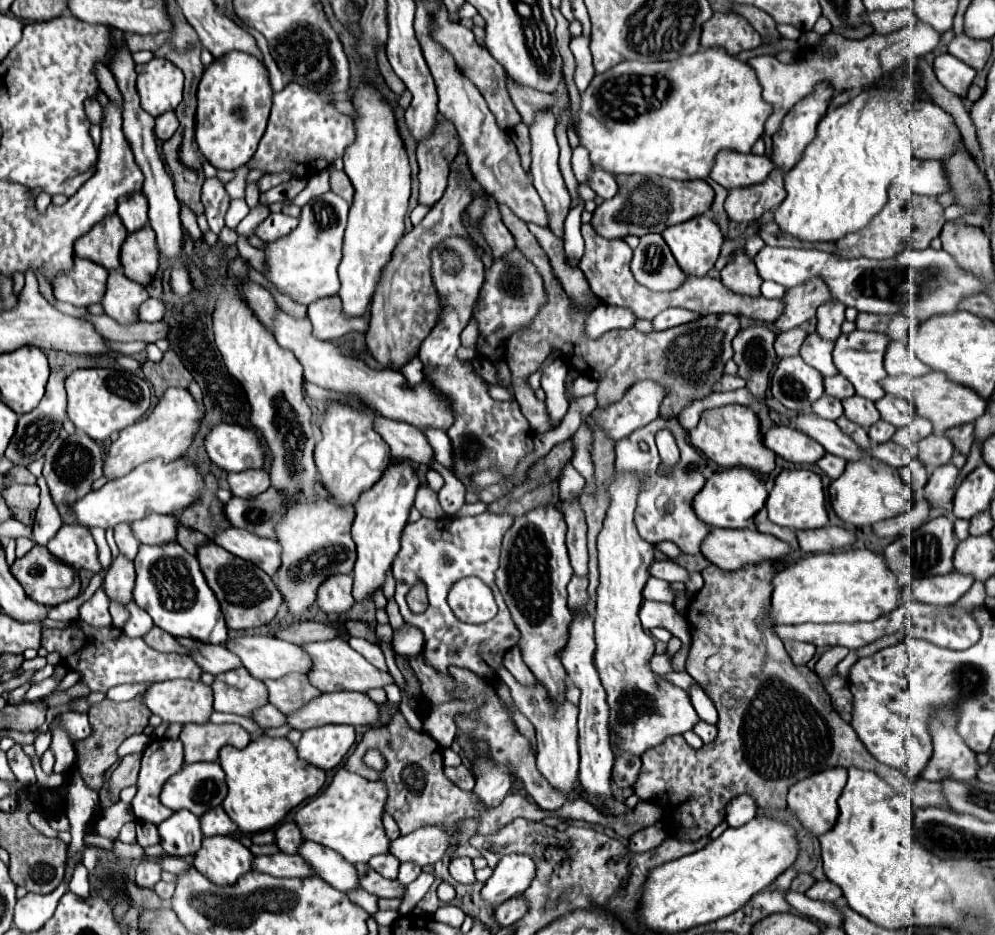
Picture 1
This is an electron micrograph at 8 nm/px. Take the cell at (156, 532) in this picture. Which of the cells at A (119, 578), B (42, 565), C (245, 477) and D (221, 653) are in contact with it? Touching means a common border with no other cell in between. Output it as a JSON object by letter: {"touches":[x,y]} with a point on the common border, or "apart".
{"A":"apart","B":"apart","C":"apart","D":"apart"}

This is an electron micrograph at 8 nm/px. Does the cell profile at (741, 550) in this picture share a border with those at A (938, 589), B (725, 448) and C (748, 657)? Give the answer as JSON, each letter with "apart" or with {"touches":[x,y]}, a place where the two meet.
{"A":"apart","B":"apart","C":{"touches":[741,566]}}

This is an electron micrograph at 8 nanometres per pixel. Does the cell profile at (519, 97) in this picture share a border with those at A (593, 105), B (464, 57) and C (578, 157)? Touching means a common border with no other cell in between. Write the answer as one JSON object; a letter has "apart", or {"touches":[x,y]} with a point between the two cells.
{"A":"apart","B":{"touches":[511,98]},"C":"apart"}

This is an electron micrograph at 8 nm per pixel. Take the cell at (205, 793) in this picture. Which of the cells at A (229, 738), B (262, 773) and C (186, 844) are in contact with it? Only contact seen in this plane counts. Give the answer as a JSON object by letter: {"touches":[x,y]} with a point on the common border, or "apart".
{"A":{"touches":[201,761]},"B":{"touches":[225,781]},"C":{"touches":[189,811]}}

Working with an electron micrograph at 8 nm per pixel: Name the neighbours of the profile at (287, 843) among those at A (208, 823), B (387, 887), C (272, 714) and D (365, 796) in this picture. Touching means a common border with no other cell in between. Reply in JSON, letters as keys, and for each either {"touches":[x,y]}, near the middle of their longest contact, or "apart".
{"A":"apart","B":"apart","C":"apart","D":{"touches":[299,829]}}

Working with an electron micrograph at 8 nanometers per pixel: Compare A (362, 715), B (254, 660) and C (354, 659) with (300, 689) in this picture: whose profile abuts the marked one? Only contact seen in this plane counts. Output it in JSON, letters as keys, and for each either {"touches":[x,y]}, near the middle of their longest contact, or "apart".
{"A":{"touches":[304,705]},"B":{"touches":[285,674]},"C":{"touches":[312,684]}}

